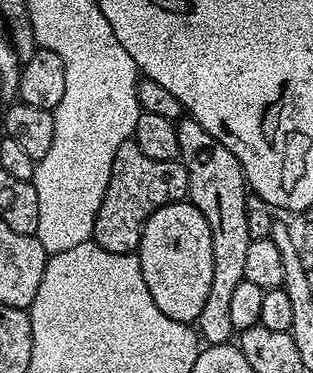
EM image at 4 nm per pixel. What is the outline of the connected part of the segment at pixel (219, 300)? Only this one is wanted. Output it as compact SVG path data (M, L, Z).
M184 117L175 123L177 131L178 160L187 174L187 199L205 217L209 233L213 237L213 285L209 285L209 297L205 297L205 306L197 320L197 334L204 344L222 348L223 343L232 342L236 334L233 321L229 321L229 304L237 285L241 285L245 273L245 257L252 243L249 237L249 225L245 222L245 205L249 188L243 177L243 170L221 145L196 119Z

